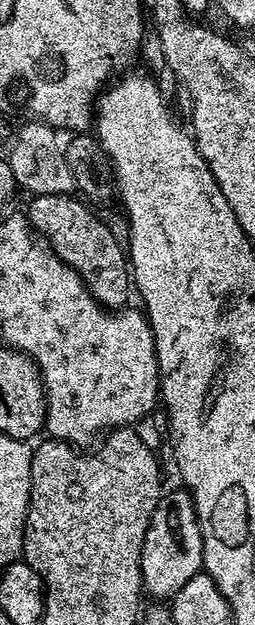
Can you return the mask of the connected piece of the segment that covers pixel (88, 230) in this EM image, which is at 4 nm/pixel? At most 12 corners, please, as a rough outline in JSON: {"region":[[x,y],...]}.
{"region":[[75,195],[28,201],[28,223],[103,308],[123,309],[130,260]]}

